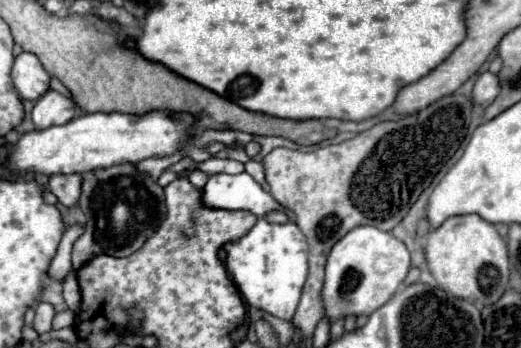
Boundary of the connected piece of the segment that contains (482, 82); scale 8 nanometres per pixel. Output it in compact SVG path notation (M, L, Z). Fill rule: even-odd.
M486 71L478 77L476 85L474 85L474 91L472 91L472 101L482 105L482 107L488 107L492 103L492 99L496 99L496 95L500 93L500 79L498 75Z

